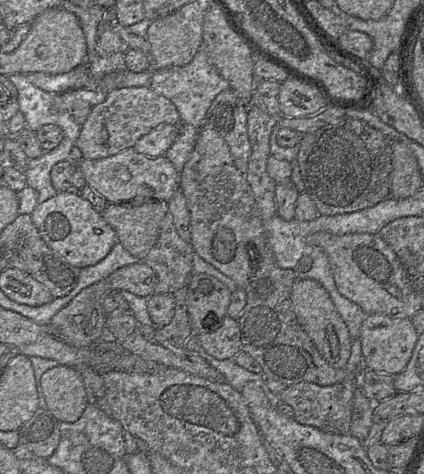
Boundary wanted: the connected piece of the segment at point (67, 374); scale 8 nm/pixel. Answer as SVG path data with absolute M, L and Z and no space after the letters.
M59 365L41 377L46 409L59 422L76 422L83 414L87 393L79 370Z

